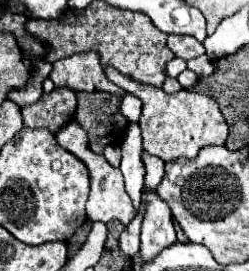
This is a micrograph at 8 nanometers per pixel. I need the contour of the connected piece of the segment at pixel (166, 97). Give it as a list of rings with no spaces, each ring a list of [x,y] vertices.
[[[111,66],[103,67],[107,78],[124,89],[127,93],[135,93],[143,99],[143,115],[139,119],[141,135],[143,135],[143,147],[163,159],[163,161],[175,161],[179,157],[195,157],[201,147],[205,145],[225,145],[227,141],[227,123],[217,107],[217,101],[199,95],[195,91],[181,89],[173,95],[165,93],[159,87],[135,83],[133,79],[121,75],[117,69]]]

